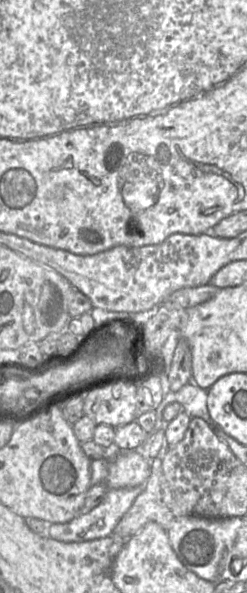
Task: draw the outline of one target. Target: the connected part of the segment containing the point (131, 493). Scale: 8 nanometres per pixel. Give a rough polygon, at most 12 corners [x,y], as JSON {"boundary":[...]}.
{"boundary":[[143,486],[109,489],[89,513],[52,523],[50,537],[112,535]]}

